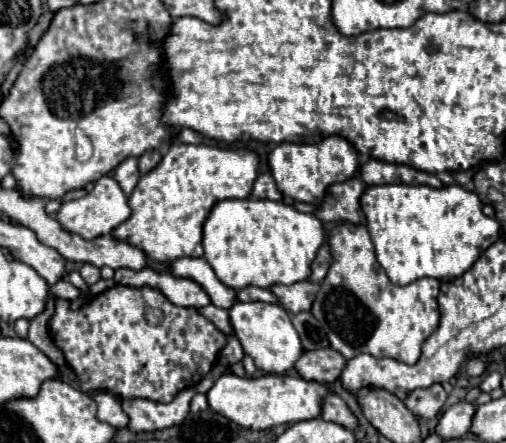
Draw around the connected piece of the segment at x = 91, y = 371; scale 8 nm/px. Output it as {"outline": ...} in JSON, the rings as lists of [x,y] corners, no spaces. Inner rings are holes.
{"outline":[[[122,284],[104,290],[76,310],[70,302],[56,300],[56,314],[50,320],[50,332],[56,346],[64,352],[68,366],[78,374],[78,384],[84,392],[92,394],[92,390],[110,390],[120,398],[148,398],[156,402],[172,402],[178,392],[188,386],[196,386],[214,368],[228,342],[226,334],[222,334],[196,308],[174,306],[160,290],[148,286],[132,288]],[[148,308],[162,312],[162,320],[158,324],[150,324],[146,320]]]}

